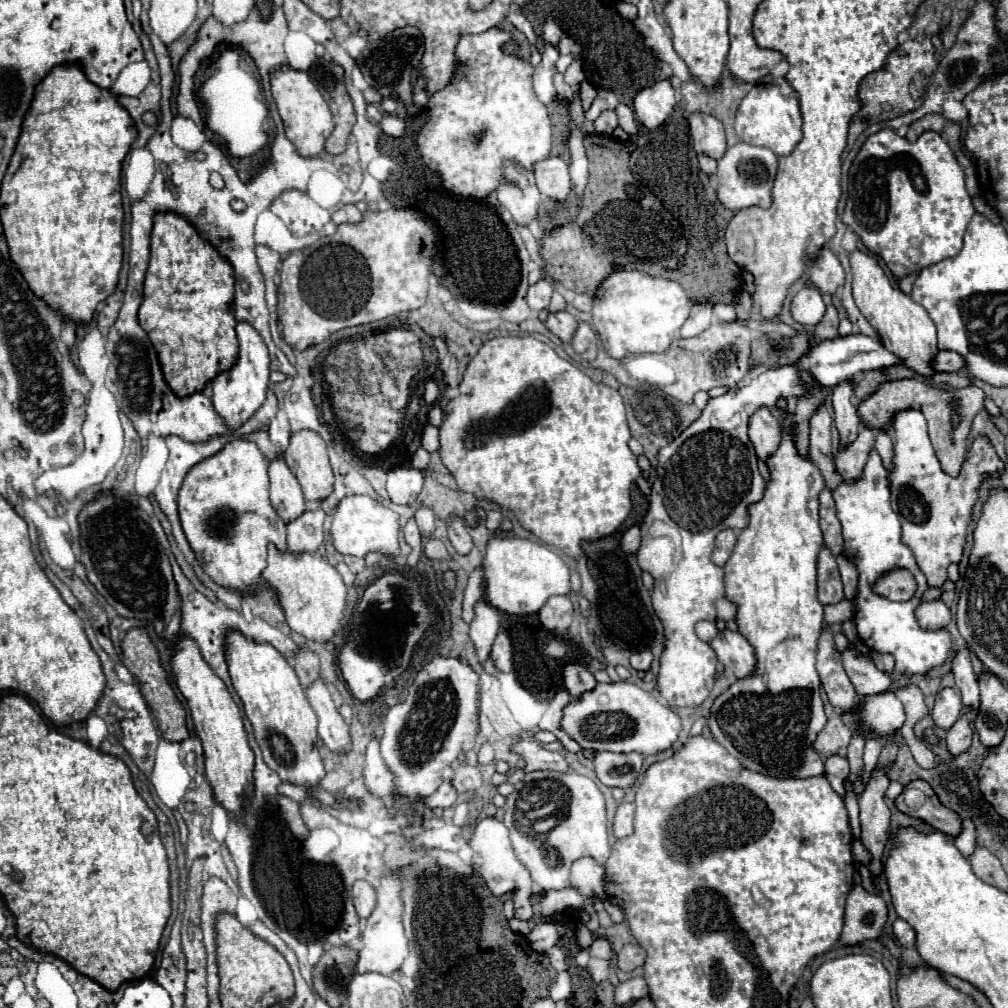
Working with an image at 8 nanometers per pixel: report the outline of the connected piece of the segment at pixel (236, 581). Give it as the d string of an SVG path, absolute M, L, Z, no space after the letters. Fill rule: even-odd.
M232 440L224 444L220 452L204 462L198 462L184 478L184 486L178 496L178 512L184 534L204 568L204 572L220 586L234 590L248 590L254 594L256 582L266 566L266 548L268 544L276 544L276 548L286 548L286 524L276 514L270 498L268 498L268 460L258 450L258 446L250 440Z

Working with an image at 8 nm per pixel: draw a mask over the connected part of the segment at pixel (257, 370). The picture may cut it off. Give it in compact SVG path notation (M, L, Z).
M238 322L236 334L238 334L238 342L240 342L240 352L238 352L236 364L230 370L220 372L212 380L212 388L214 388L212 402L214 402L216 412L226 420L228 428L238 428L262 406L268 384L270 384L270 370L268 370L270 356L268 356L268 348L266 348L264 340L260 338L260 334L256 334L256 330L248 322Z

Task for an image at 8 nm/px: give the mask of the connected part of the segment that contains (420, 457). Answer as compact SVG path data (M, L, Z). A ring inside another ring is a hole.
M418 448L418 450L414 452L414 456L412 456L412 468L422 470L422 468L428 466L428 462L430 462L430 454L428 454L424 448Z

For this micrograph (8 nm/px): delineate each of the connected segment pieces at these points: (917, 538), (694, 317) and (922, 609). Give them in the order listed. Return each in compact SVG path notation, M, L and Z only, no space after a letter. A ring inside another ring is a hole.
M904 410L904 412L896 414L896 418L892 422L892 430L894 430L896 456L894 456L894 470L890 472L890 490L892 490L892 508L900 516L900 522L902 522L902 542L912 550L918 568L924 572L924 576L928 580L928 586L940 588L946 582L948 564L960 562L960 558L962 558L962 550L964 550L964 542L966 542L966 528L972 518L972 506L978 498L978 486L980 486L982 476L986 472L998 474L1004 468L1004 462L998 460L990 442L980 436L974 440L972 448L968 450L970 456L966 458L960 476L950 478L948 474L944 474L940 470L938 458L932 450L932 444L930 444L928 432L926 432L926 420L918 410Z
M694 304L688 320L684 322L684 326L680 330L680 336L682 338L698 336L710 324L712 324L712 304Z
M940 600L922 602L916 608L916 620L918 620L920 628L936 632L936 630L942 630L950 622L950 610Z

